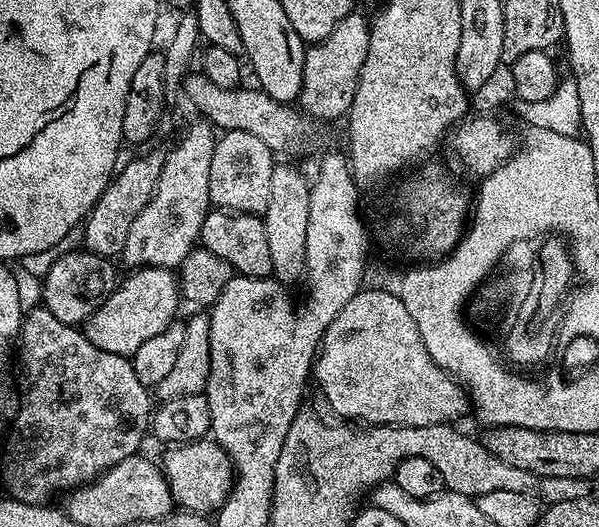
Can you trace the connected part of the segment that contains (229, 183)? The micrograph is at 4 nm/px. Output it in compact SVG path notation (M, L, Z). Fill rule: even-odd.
M245 130L223 132L215 141L213 162L209 165L209 198L212 205L224 212L244 212L262 217L269 206L276 163L276 153L271 152L269 146L265 146L265 142L260 142L254 134L245 134Z

